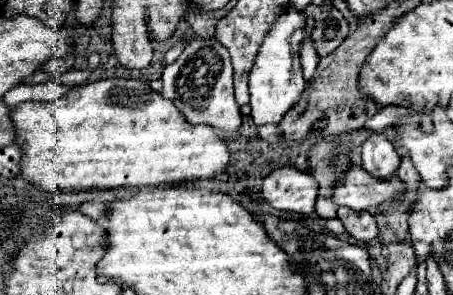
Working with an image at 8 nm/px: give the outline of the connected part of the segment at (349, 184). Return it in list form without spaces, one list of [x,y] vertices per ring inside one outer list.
[[[351,166],[343,180],[335,186],[333,200],[339,206],[349,206],[355,212],[373,212],[381,204],[399,198],[405,184],[395,176],[391,180],[375,180],[361,166]]]

